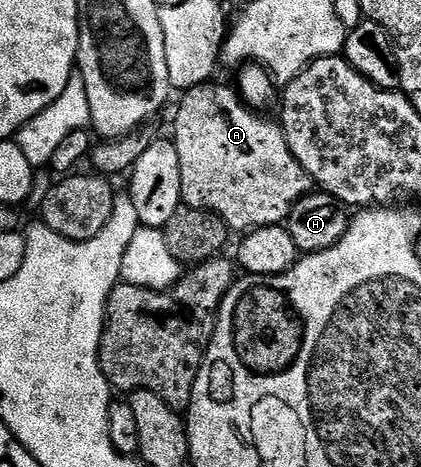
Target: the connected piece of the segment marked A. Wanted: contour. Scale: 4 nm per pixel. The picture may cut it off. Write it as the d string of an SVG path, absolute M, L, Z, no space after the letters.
M213 84L184 90L182 97L185 98L177 109L177 122L173 125L171 139L179 151L182 202L190 209L202 209L222 217L233 231L252 231L288 222L291 207L310 192L307 171L303 171L295 155L291 155L291 147L287 147L284 131L276 120L268 121L261 117L265 115L250 109L236 88Z

